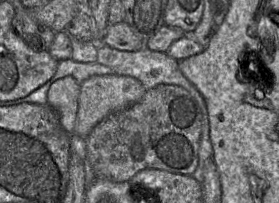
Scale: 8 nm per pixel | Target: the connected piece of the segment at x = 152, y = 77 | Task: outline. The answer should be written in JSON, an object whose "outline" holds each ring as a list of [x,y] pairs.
{"outline":[[[99,44],[97,49],[96,62],[111,68],[113,74],[129,76],[139,80],[146,90],[149,90],[161,84],[169,84],[180,86],[192,95],[192,97],[197,102],[202,115],[201,136],[198,150],[198,164],[192,176],[194,177],[194,179],[196,179],[199,183],[202,184],[205,162],[208,158],[212,158],[213,154],[209,136],[209,116],[204,98],[202,97],[201,93],[197,90],[197,88],[191,82],[189,82],[187,78],[179,70],[178,61],[168,56],[166,52],[163,53],[151,51],[146,47],[143,47],[139,51],[126,52],[112,49],[104,44]]]}

